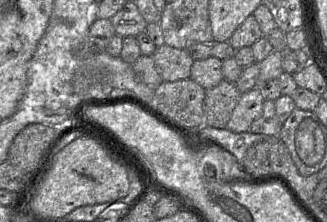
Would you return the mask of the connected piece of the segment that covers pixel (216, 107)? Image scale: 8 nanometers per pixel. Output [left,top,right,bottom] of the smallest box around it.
[204,79,241,128]

